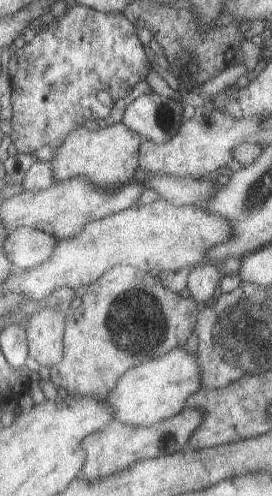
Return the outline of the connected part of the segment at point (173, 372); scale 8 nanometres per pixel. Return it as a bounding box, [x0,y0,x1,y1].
[109,347,205,427]

